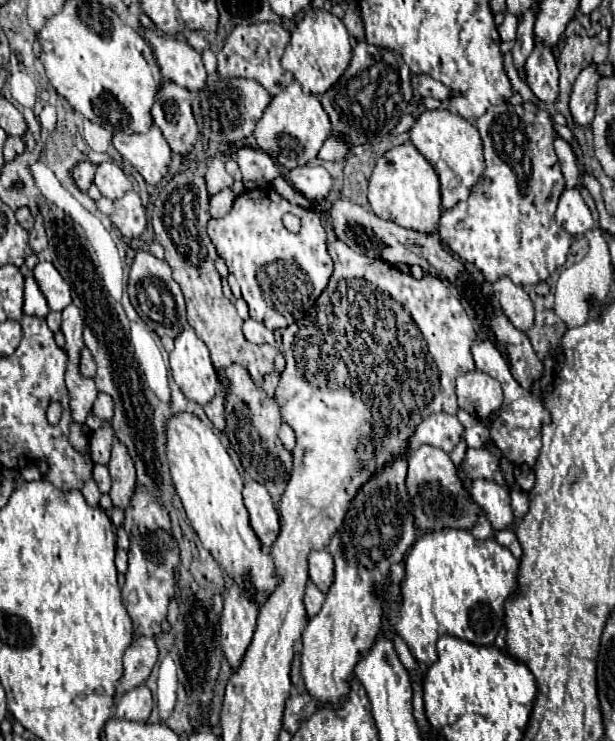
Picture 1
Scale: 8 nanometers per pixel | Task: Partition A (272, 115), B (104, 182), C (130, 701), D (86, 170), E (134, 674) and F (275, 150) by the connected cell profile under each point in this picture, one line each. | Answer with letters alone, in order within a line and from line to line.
A F
B
C
D
E

